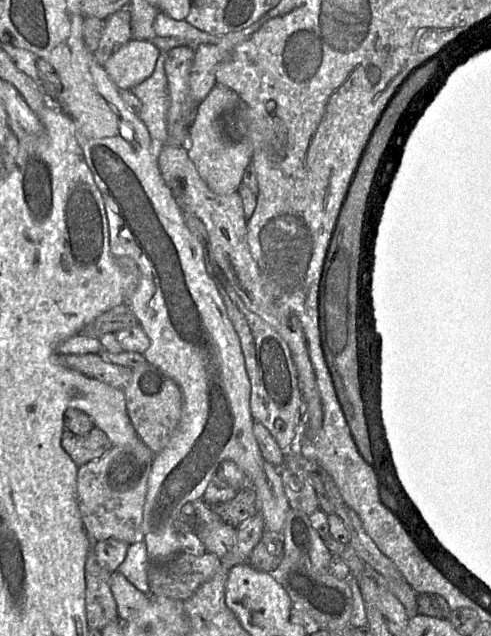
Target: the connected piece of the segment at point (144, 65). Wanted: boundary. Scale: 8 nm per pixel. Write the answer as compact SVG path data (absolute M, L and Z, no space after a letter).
M132 39L113 53L103 68L120 90L131 89L151 76L158 56L152 41Z

